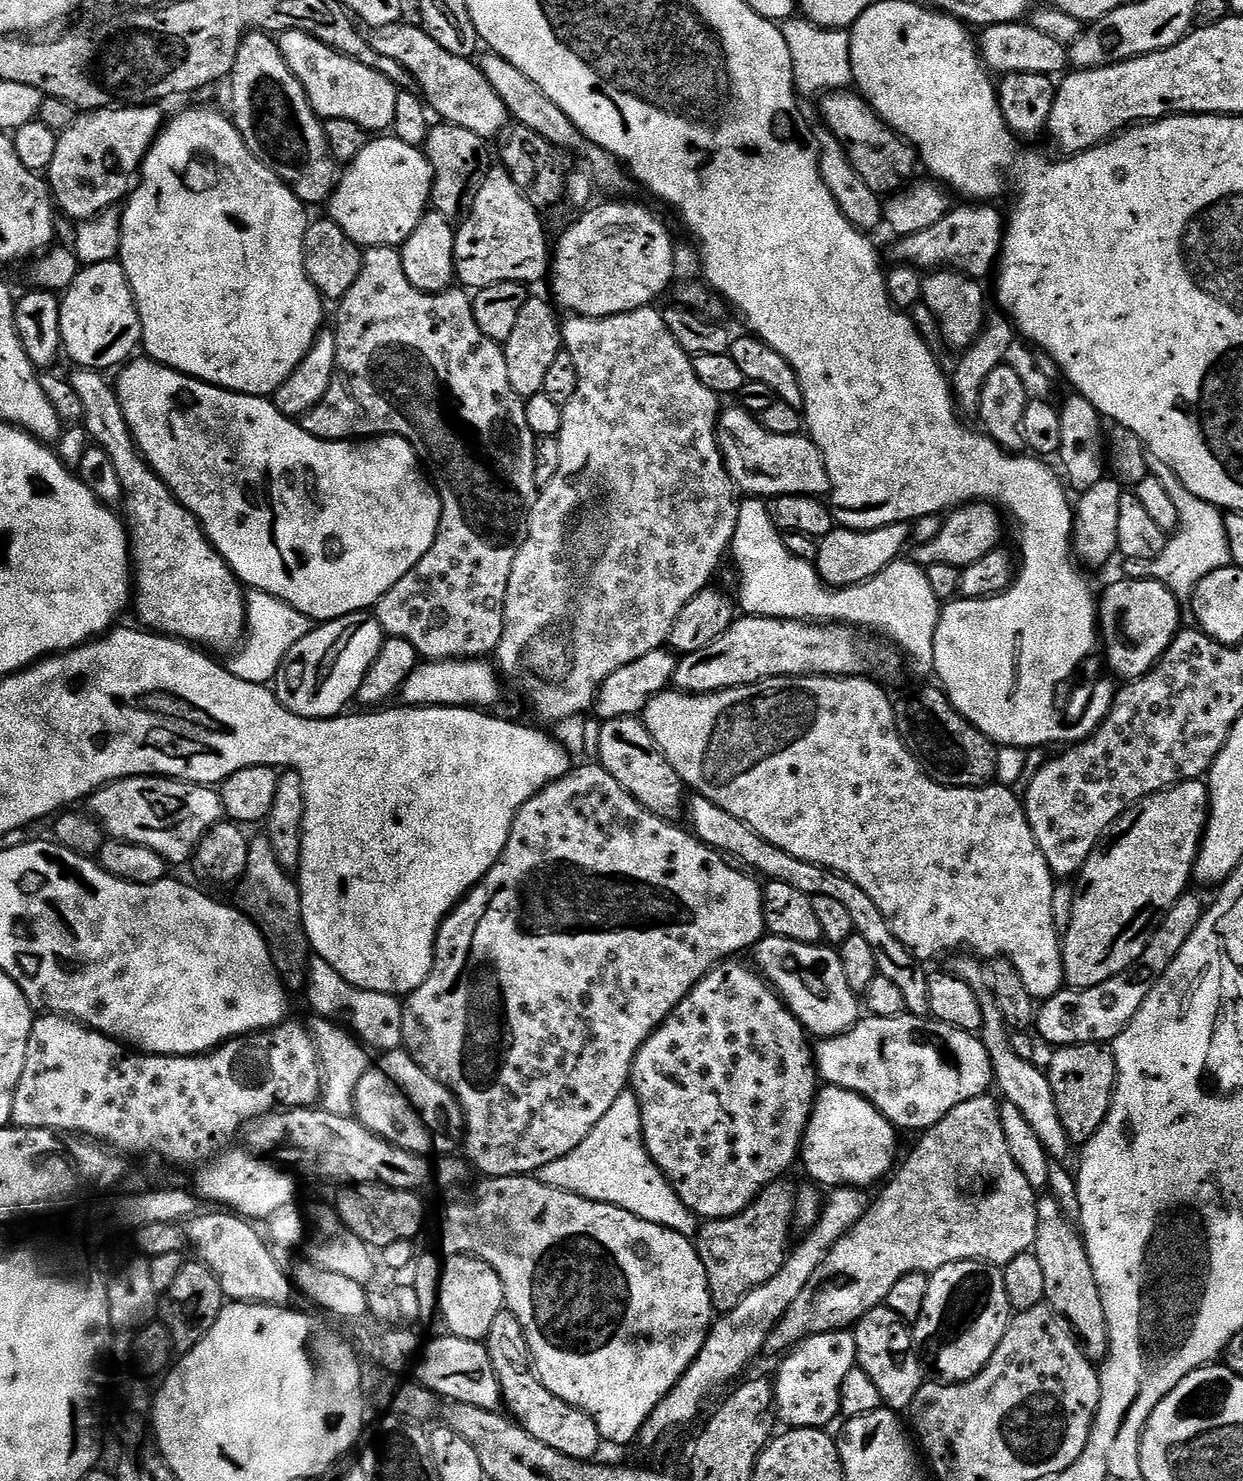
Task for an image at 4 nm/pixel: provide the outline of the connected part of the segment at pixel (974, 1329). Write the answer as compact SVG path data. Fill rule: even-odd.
M959 1260L942 1266L928 1278L922 1312L911 1329L912 1343L927 1375L941 1384L961 1384L990 1362L1008 1329L1014 1311L1007 1300L1005 1273L981 1260Z

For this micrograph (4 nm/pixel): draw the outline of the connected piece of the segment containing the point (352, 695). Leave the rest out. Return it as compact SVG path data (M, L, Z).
M371 611L355 612L346 614L342 618L317 623L312 631L306 634L306 638L295 644L290 654L286 654L286 658L280 663L274 681L276 696L280 699L277 701L286 710L311 720L325 720L331 716L341 715L347 709L344 707L356 700L358 690L362 686L362 678L366 678L372 665L374 655L372 628L374 629L374 616Z

